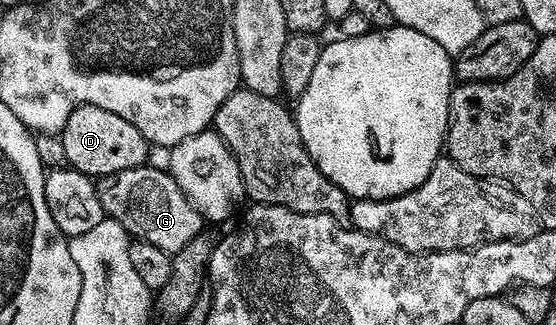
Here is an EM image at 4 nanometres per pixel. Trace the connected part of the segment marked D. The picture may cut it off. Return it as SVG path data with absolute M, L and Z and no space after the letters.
M76 107L72 115L68 115L68 123L64 123L60 136L64 143L67 166L91 179L107 177L116 171L128 171L137 165L145 165L148 161L148 143L144 135L140 135L140 131L132 127L128 119L120 119L120 115L104 111L104 107Z

